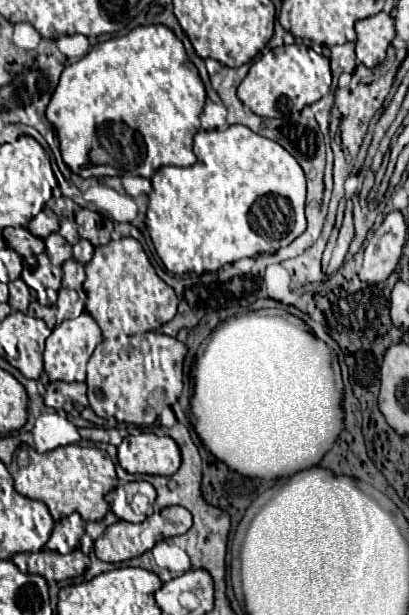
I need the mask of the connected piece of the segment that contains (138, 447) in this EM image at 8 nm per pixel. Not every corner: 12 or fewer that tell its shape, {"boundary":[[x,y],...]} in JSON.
{"boundary":[[126,436],[118,462],[130,474],[172,476],[170,436]]}

